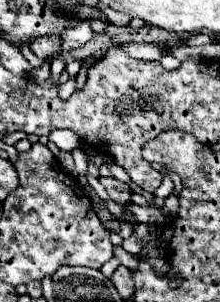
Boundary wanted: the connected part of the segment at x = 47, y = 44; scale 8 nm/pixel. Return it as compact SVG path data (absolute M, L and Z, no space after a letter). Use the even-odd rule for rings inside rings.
M36 38L34 46L30 46L30 48L40 58L52 58L56 54L58 46L60 46L60 38Z

